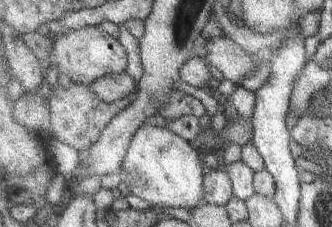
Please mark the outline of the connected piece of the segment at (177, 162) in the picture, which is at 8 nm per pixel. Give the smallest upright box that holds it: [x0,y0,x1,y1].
[122,124,204,210]

